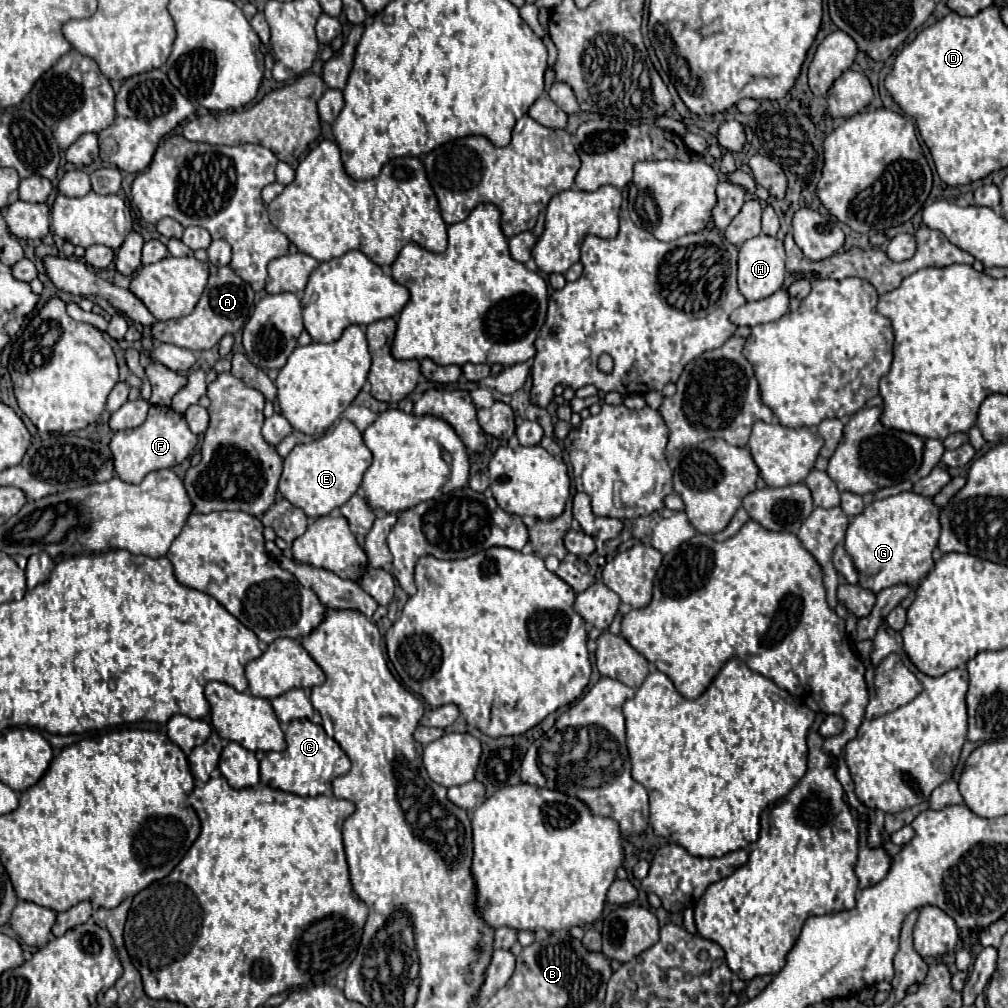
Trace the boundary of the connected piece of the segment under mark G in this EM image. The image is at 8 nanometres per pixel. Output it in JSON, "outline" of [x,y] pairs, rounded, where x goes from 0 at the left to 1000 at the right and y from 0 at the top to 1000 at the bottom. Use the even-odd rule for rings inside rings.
{"outline":[[[893,488],[875,496],[863,498],[839,526],[839,548],[845,552],[853,581],[871,589],[877,583],[901,577],[909,579],[927,563],[925,548],[931,542],[935,520],[931,518],[933,504],[925,494],[907,488]]]}

